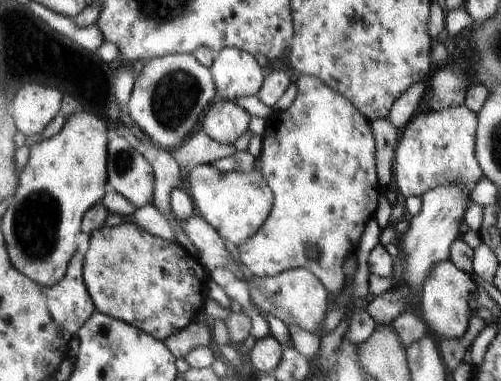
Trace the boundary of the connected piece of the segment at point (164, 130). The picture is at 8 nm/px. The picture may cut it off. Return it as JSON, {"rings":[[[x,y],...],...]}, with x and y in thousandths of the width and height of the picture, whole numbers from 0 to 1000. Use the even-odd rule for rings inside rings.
{"rings":[[[347,142],[289,160],[285,186],[269,207],[257,268],[248,281],[261,315],[307,381],[339,399],[393,344],[403,302],[431,249],[417,181],[399,171],[383,142]]]}

